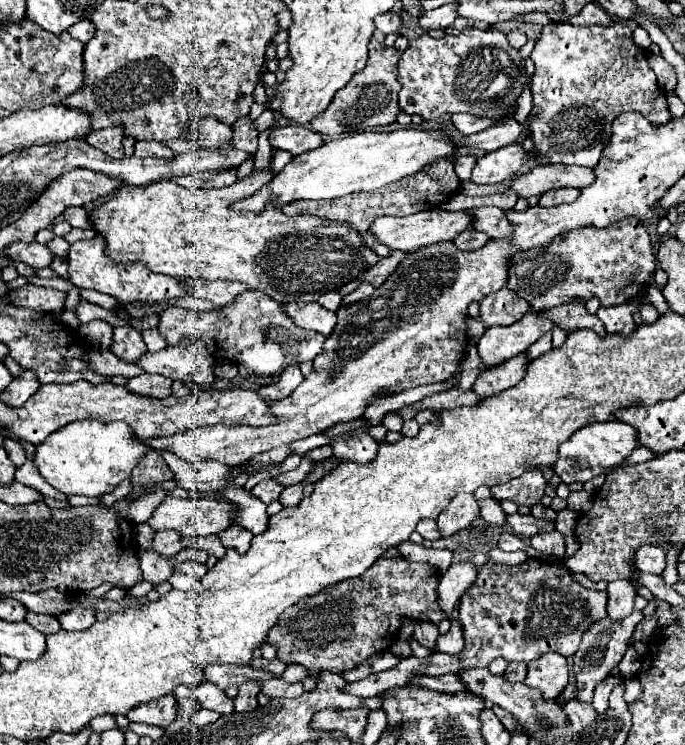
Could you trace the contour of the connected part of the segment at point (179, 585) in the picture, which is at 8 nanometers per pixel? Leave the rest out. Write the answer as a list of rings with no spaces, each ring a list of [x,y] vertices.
[[[186,561],[182,565],[176,565],[176,569],[168,581],[172,583],[174,589],[188,591],[188,589],[194,589],[194,585],[198,585],[198,581],[202,581],[206,571],[208,571],[206,565],[196,563],[196,561]]]

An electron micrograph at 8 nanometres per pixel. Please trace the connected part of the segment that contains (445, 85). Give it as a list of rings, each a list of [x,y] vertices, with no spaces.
[[[474,27],[464,29],[460,35],[444,35],[442,39],[432,39],[428,35],[416,39],[410,43],[410,47],[402,53],[398,61],[398,81],[402,85],[400,89],[400,109],[406,113],[418,113],[424,119],[438,119],[442,113],[470,113],[478,117],[494,117],[502,119],[508,115],[510,107],[516,103],[522,83],[528,81],[520,73],[520,67],[516,63],[516,57],[510,55],[518,53],[514,47],[508,45],[508,39],[504,33],[488,29],[488,31],[474,31]]]

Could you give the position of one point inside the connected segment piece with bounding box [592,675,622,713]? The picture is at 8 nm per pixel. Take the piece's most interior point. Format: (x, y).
(603, 689)

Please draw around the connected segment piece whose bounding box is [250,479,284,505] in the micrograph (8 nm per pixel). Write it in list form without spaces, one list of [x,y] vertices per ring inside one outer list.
[[[268,479],[268,481],[258,483],[258,485],[256,485],[256,487],[254,487],[250,493],[268,505],[268,503],[272,503],[274,499],[278,499],[278,497],[280,497],[282,489],[284,489],[284,487],[282,487],[278,481]]]

